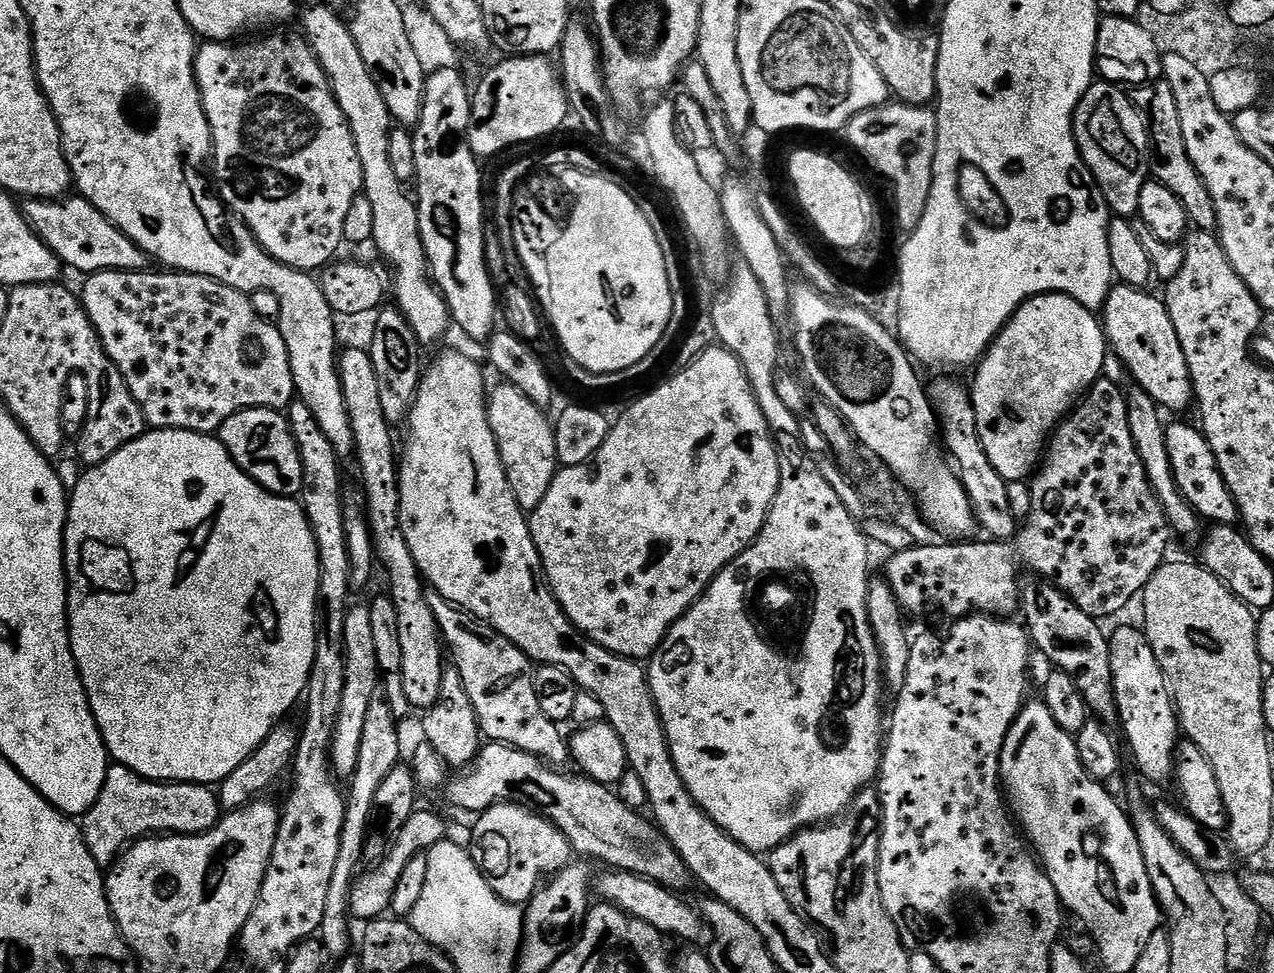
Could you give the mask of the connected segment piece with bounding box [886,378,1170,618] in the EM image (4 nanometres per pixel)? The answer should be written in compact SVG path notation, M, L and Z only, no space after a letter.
M1101 378L1088 389L1086 395L1072 409L1070 415L1057 427L1050 440L1050 447L1031 481L1032 509L1030 513L1030 523L1028 529L1021 531L1018 536L1020 540L1020 552L1012 542L984 542L988 544L972 544L976 542L940 542L944 544L924 544L915 546L901 552L893 552L888 556L888 573L886 579L888 585L894 590L894 598L898 598L901 608L909 617L924 616L928 612L928 604L933 604L936 608L941 608L946 615L951 618L963 618L973 614L983 614L993 618L1012 618L1017 615L1022 604L1022 584L1016 581L1016 571L1020 568L1020 560L1032 572L1037 572L1041 581L1053 584L1058 591L1069 596L1086 614L1097 618L1103 616L1116 616L1132 599L1139 597L1143 593L1145 586L1150 582L1150 578L1160 569L1160 565L1165 563L1168 552L1168 536L1170 529L1168 519L1146 478L1146 466L1142 466L1142 458L1138 458L1138 450L1134 446L1134 434L1130 434L1130 418L1128 417L1128 398L1125 389L1120 389L1112 380Z

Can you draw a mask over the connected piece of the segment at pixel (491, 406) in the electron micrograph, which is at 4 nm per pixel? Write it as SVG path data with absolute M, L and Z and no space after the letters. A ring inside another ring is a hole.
M500 382L493 392L491 389L487 402L490 430L494 430L510 490L518 506L523 508L525 513L531 514L540 505L542 498L546 498L546 490L550 490L558 471L553 421L550 416L548 420L549 413L545 409L530 402L530 398L522 394L522 390L507 382Z

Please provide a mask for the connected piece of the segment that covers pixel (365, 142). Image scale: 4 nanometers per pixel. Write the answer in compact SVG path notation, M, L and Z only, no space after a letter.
M316 4L304 16L303 35L306 37L316 56L323 66L324 72L328 75L328 81L332 87L332 93L336 96L338 106L342 110L342 114L348 120L349 126L352 128L352 137L354 138L354 146L358 150L358 158L362 162L362 178L364 186L362 195L370 200L371 209L374 210L374 226L371 243L376 244L378 251L384 255L386 263L392 267L392 280L390 276L390 284L396 287L395 307L406 318L406 322L410 322L410 326L414 330L414 334L419 338L421 345L436 344L450 329L450 317L448 315L448 304L444 300L444 295L440 293L440 289L430 279L430 269L428 267L428 255L424 249L422 242L422 234L420 233L420 211L416 209L416 201L411 195L406 193L405 185L400 183L398 174L394 174L394 165L390 163L390 138L394 121L388 112L386 102L382 98L382 94L376 85L376 79L370 74L370 70L366 66L366 62L362 62L362 54L358 50L358 46L352 37L352 29L332 8L327 8L324 4Z

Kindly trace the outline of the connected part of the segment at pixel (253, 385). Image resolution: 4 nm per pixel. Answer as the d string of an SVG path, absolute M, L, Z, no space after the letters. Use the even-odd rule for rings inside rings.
M145 270L143 272L93 272L87 277L88 280L84 284L84 292L82 291L82 303L86 314L90 318L90 322L94 326L94 330L100 336L100 347L106 350L106 354L114 362L114 366L118 366L118 370L122 374L122 378L126 382L126 386L130 386L130 390L134 394L134 398L138 402L138 406L144 411L144 419L153 429L157 428L173 428L174 430L186 430L187 432L203 432L205 434L219 433L220 427L228 418L234 414L238 414L247 408L275 408L284 410L293 403L296 396L296 387L294 386L294 378L290 370L290 354L286 354L286 342L282 338L279 327L273 321L262 318L254 310L251 299L245 293L234 290L230 286L220 284L216 280L212 280L208 276L192 276L188 272L178 272L175 270L156 270L160 272L152 272L153 270Z

